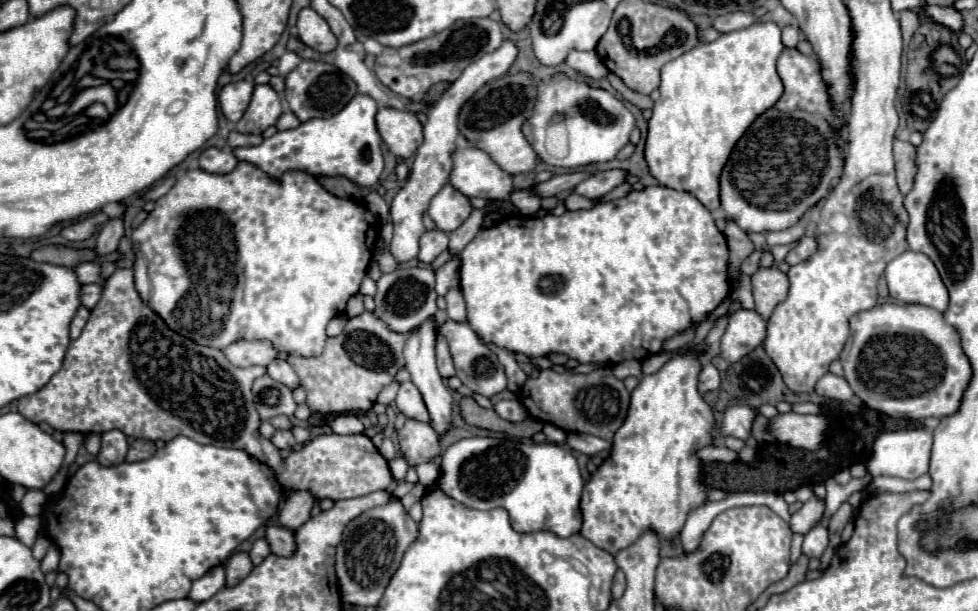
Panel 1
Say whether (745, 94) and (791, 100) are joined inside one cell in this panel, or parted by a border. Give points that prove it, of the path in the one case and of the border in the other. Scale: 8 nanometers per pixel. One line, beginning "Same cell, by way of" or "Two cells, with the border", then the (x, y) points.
Two cells, with the border (744, 134), (750, 128), (750, 125), (762, 113), (771, 109), (783, 95), (784, 86), (777, 72), (778, 59)

